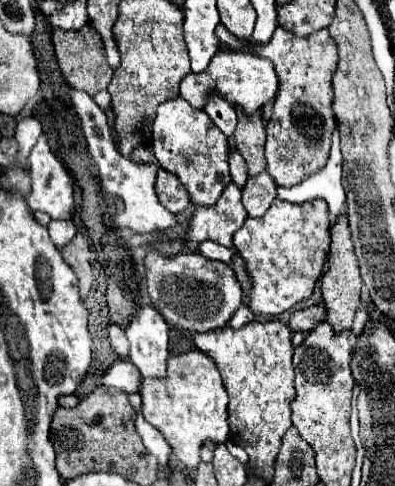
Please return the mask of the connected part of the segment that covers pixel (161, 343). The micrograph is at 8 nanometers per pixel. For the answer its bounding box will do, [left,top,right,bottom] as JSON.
[126,306,168,378]

